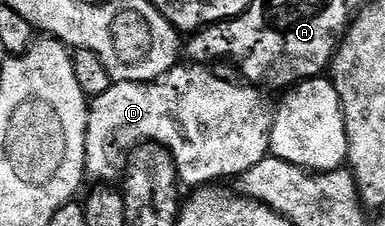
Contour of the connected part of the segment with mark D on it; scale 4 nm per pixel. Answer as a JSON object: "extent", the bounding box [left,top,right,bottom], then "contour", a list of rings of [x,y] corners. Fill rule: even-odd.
{"extent":[84,65,273,189],"contour":[[[177,65],[165,75],[148,83],[113,82],[106,93],[95,96],[88,109],[88,128],[84,145],[84,169],[96,181],[116,181],[126,167],[126,153],[144,144],[165,147],[176,163],[181,184],[196,189],[215,181],[228,181],[231,175],[241,177],[252,166],[270,155],[268,142],[272,130],[273,104],[255,85],[239,87],[228,79],[219,79],[204,65]]]}

